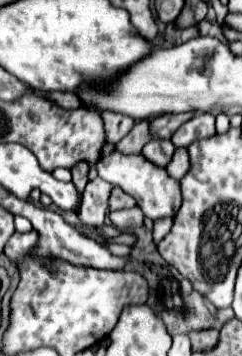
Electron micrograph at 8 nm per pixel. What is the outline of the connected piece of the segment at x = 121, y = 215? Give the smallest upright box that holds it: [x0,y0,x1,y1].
[109,206,143,230]

